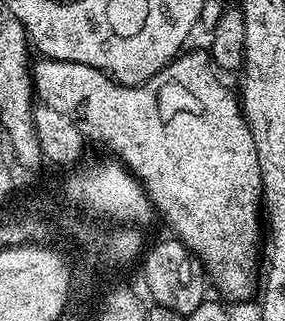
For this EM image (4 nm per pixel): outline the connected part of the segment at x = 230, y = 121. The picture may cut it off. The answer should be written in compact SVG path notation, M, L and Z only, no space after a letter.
M179 54L177 59L173 59L163 71L158 71L146 83L138 87L123 87L114 82L107 72L100 69L92 69L92 65L80 65L72 61L60 61L59 59L39 58L32 67L32 78L34 80L34 90L37 98L43 104L51 106L52 109L59 110L66 114L74 123L77 123L85 138L92 144L103 143L110 150L111 156L117 157L128 170L142 183L143 189L147 191L160 219L171 227L173 234L188 250L193 251L206 269L209 282L218 286L218 291L222 295L227 295L230 301L249 300L254 295L254 286L259 286L260 273L258 277L258 242L264 239L264 219L260 213L263 206L262 199L262 179L260 160L256 153L256 144L249 131L249 125L243 115L243 107L239 96L234 95L226 88L226 83L221 79L218 67L214 65L209 54L186 55Z

